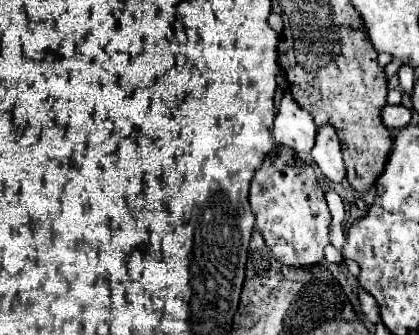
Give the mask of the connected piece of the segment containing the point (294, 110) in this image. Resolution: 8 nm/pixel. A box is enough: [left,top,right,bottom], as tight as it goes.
[274,90,316,152]

